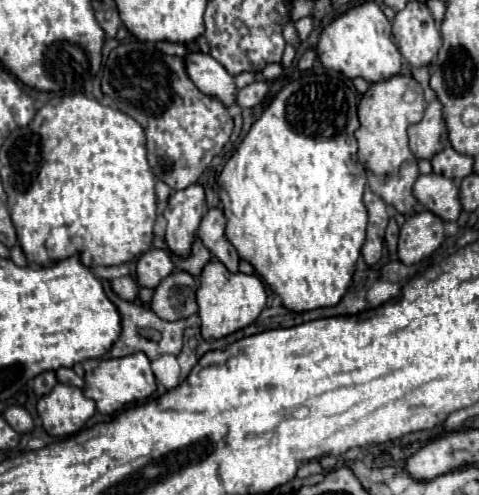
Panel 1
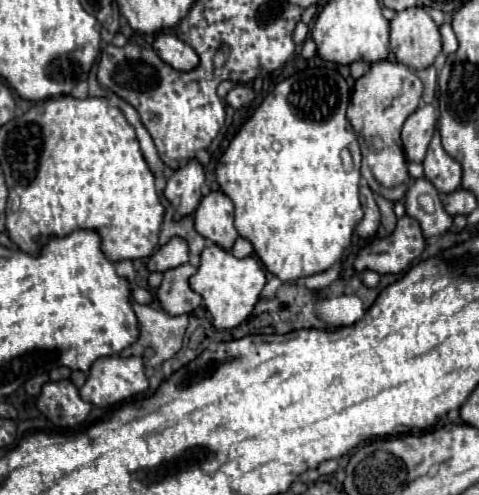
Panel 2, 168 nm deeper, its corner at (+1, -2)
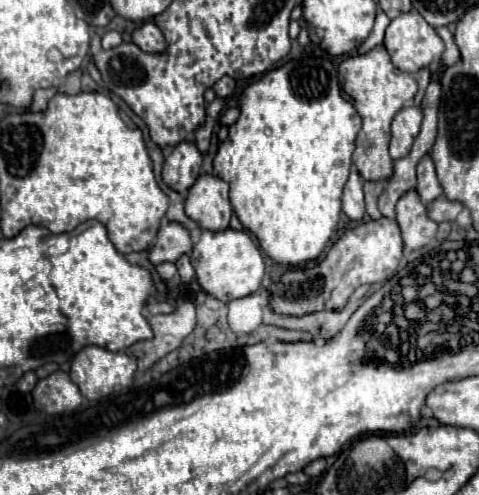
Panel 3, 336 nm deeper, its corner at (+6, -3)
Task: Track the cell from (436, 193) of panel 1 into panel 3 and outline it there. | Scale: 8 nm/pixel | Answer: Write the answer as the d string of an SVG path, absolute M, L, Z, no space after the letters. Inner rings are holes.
M417 190L401 196L395 212L407 250L417 250L431 242L437 232L437 222L427 216L427 206L421 202Z

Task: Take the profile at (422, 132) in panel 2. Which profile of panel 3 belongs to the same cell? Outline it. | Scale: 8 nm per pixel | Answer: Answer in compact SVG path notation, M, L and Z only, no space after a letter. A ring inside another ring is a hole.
M419 106L401 108L391 124L391 158L399 160L411 152L413 140L417 138L423 122L423 110Z

